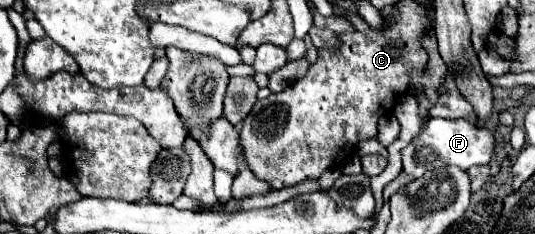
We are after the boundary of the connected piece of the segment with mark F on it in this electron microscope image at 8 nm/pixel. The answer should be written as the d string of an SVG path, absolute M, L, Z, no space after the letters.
M429 119L425 129L401 151L403 173L411 179L423 177L423 173L441 169L445 165L457 165L463 171L475 165L487 165L493 153L493 133L487 127L477 127L473 123L465 123L465 119L447 121L447 119Z

